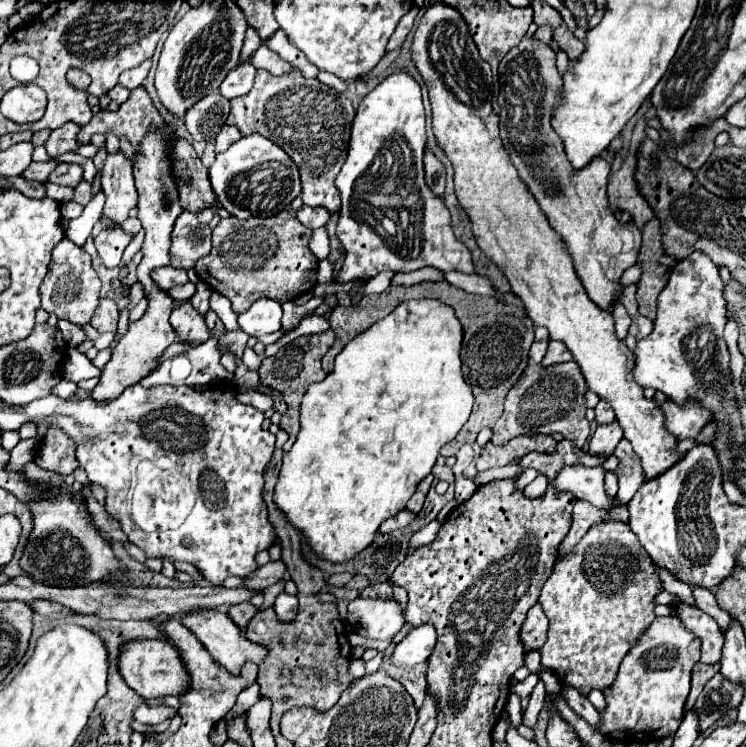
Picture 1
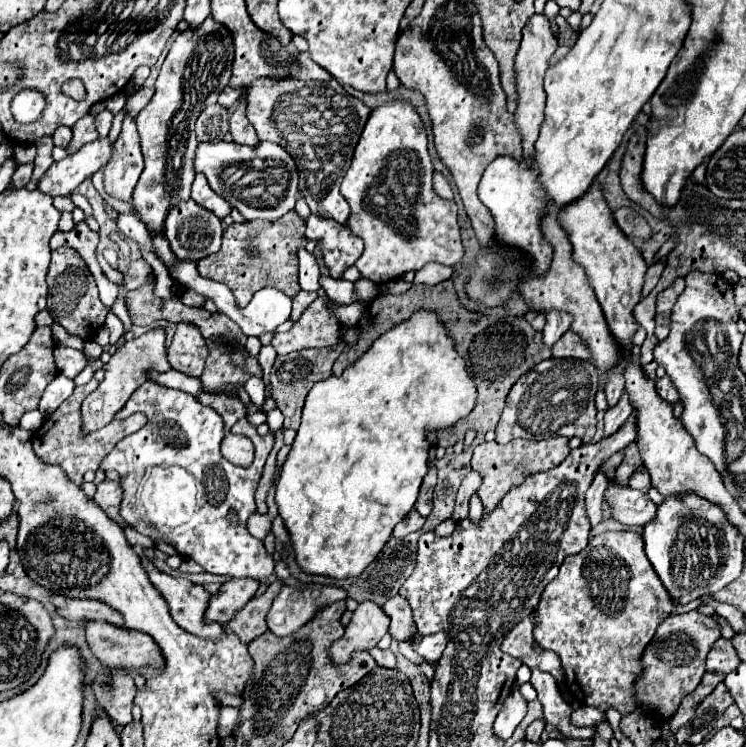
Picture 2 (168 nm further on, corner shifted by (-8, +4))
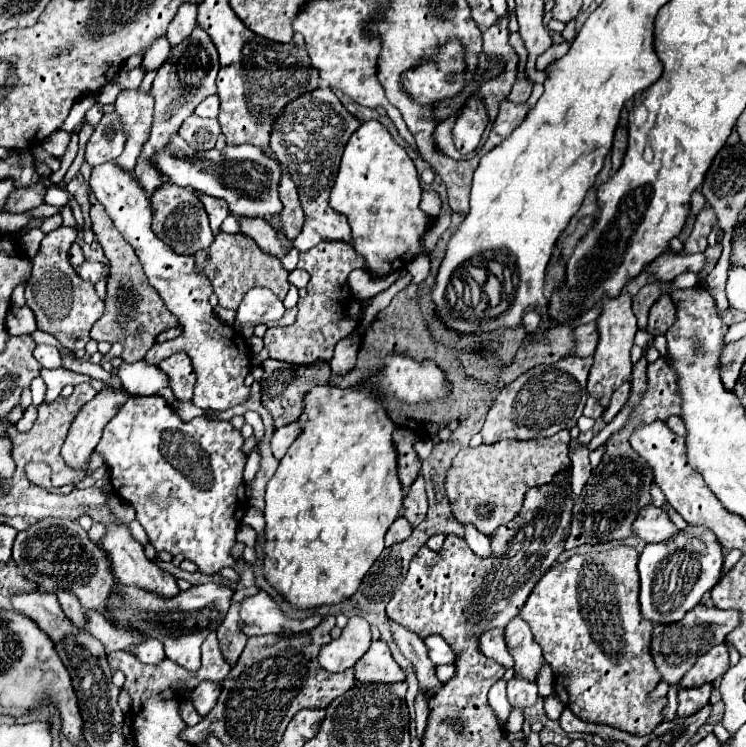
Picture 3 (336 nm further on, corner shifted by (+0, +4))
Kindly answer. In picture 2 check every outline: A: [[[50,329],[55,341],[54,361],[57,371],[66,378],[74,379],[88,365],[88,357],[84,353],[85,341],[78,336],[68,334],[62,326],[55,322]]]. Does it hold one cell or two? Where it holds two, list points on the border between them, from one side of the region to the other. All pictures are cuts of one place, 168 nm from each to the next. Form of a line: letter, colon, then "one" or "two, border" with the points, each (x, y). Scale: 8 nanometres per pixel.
A: two, border (55, 345), (70, 346), (83, 353)

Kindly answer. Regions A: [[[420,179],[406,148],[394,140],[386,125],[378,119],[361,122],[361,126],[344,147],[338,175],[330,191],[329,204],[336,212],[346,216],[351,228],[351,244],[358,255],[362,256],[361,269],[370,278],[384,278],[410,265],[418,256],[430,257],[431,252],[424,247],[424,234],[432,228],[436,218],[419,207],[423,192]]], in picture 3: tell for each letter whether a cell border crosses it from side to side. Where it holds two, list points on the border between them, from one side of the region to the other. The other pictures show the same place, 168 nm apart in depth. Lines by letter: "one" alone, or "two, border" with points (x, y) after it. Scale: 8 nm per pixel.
A: one

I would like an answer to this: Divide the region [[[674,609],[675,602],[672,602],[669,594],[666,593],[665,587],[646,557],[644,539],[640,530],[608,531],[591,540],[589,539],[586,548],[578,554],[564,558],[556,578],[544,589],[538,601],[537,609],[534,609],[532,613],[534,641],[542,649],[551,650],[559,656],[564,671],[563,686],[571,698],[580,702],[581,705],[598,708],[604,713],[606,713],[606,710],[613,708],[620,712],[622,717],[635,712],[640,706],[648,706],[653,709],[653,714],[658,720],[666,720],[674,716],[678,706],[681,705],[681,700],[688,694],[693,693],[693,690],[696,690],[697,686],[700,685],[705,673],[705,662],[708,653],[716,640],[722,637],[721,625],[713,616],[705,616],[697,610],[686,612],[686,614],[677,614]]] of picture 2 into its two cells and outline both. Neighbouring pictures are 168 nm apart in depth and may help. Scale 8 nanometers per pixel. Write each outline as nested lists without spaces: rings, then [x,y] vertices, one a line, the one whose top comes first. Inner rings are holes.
[[[638,529],[631,531],[611,531],[602,533],[595,538],[589,539],[588,545],[584,550],[572,556],[564,558],[556,578],[547,585],[544,592],[542,592],[540,600],[538,601],[537,609],[532,613],[534,629],[533,636],[535,643],[539,644],[542,649],[551,650],[555,652],[560,658],[562,669],[564,671],[564,688],[570,694],[571,698],[580,702],[586,707],[598,708],[606,713],[606,710],[613,708],[620,712],[620,715],[627,716],[635,712],[640,707],[640,701],[635,697],[635,685],[637,680],[642,677],[643,665],[641,664],[642,654],[648,643],[652,641],[654,634],[656,634],[657,626],[662,623],[665,618],[668,618],[674,612],[675,602],[672,602],[669,594],[666,593],[660,578],[654,568],[650,564],[645,553],[645,545],[643,536]]]
[[[697,610],[686,614],[673,612],[665,618],[657,626],[656,634],[642,654],[643,673],[635,685],[635,697],[640,701],[640,706],[651,707],[660,721],[673,717],[681,700],[700,685],[708,653],[720,637],[722,631],[719,621]]]

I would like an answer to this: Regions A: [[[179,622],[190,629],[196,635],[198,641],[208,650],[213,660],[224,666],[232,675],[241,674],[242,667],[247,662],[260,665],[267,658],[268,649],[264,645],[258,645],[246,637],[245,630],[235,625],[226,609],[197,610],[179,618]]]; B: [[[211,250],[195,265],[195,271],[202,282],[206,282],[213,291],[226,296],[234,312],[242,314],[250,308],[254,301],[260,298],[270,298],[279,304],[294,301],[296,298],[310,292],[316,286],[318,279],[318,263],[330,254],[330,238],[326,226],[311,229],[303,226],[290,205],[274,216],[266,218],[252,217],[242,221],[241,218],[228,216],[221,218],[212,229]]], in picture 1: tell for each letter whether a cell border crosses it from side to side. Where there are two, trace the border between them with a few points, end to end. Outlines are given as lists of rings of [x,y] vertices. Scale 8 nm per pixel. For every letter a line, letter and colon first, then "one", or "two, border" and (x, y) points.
A: one
B: two, border (313, 229), (308, 247), (319, 259)

